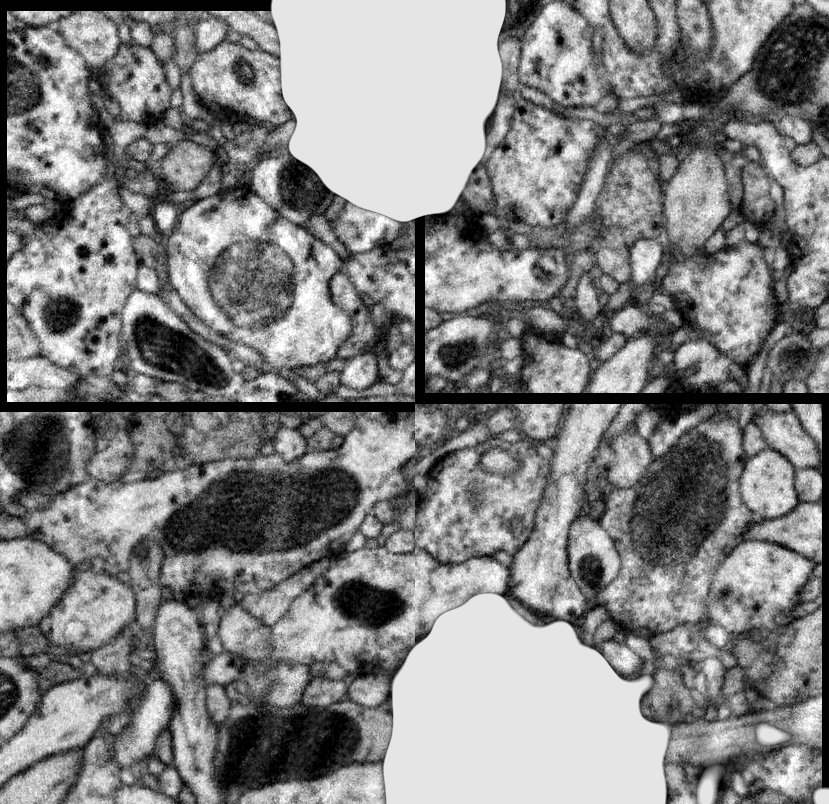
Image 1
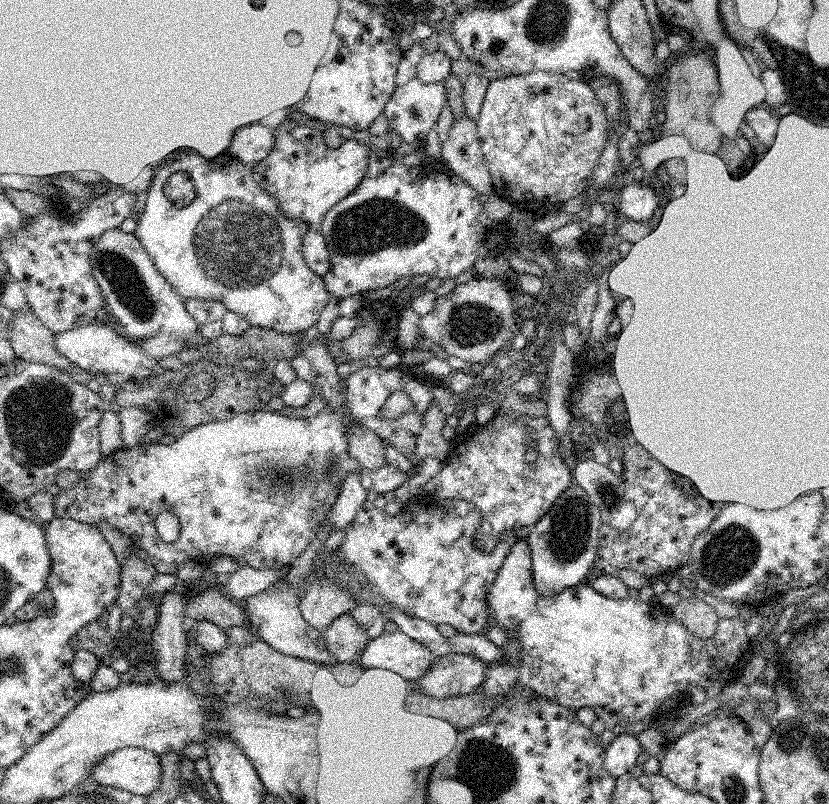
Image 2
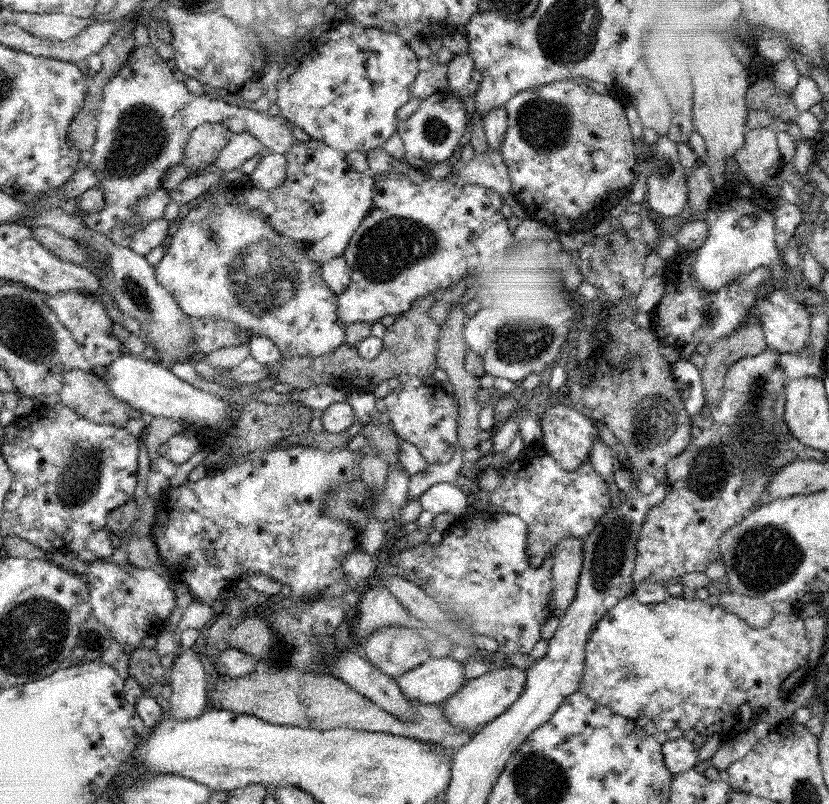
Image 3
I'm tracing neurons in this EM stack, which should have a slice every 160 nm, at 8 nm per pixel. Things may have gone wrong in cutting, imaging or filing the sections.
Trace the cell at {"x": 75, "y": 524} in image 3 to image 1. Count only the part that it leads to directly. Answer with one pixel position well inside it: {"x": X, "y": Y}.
{"x": 46, "y": 448}

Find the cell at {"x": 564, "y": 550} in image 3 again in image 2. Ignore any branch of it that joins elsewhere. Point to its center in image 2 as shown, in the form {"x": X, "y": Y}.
{"x": 583, "y": 651}

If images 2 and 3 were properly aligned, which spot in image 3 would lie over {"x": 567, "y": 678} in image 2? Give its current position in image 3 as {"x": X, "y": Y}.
{"x": 617, "y": 687}

